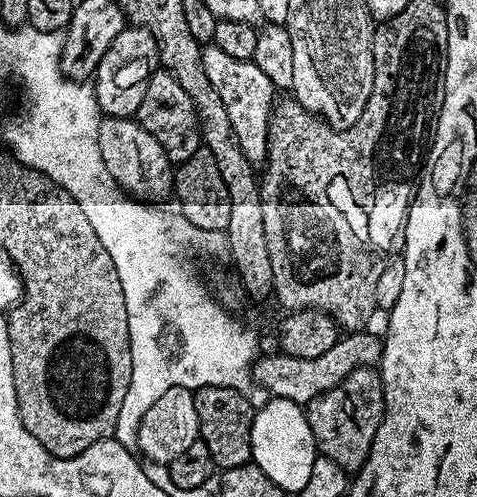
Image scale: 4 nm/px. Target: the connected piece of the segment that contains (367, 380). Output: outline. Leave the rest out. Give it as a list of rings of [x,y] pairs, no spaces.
[[[378,368],[358,369],[350,373],[343,382],[329,391],[320,393],[318,397],[308,401],[305,406],[305,425],[315,436],[315,445],[322,456],[333,459],[337,467],[348,471],[358,471],[369,459],[369,451],[373,447],[373,439],[377,435],[377,427],[383,418],[383,380],[379,378]]]

